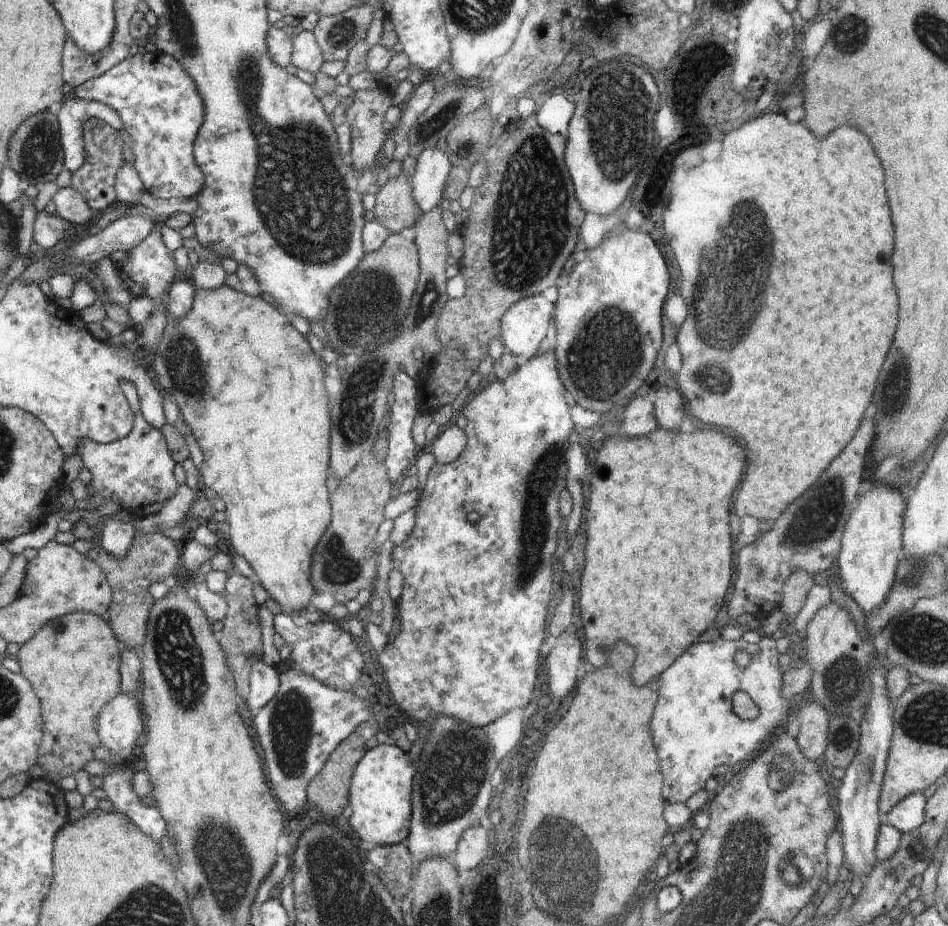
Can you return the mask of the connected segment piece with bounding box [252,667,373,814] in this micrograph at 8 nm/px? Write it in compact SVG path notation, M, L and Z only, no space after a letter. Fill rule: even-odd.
M281 668L279 679L278 694L254 713L252 730L256 730L256 736L264 750L264 764L268 772L266 779L272 784L274 797L280 806L284 806L291 813L302 814L310 806L307 786L312 777L320 772L334 748L347 739L359 724L373 718L373 714L368 710L368 703L352 691L333 689L298 668Z

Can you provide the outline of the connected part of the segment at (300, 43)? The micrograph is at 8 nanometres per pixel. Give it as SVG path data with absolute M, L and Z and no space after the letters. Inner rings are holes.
M313 31L292 35L292 44L291 64L313 75L321 70L324 60Z

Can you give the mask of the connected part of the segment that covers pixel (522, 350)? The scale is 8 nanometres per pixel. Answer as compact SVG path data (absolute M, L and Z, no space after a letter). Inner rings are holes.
M550 286L540 295L534 295L514 303L502 315L501 318L501 338L506 351L512 353L517 358L531 359L536 356L538 347L546 335L550 335L549 326L554 320L555 301L559 297L559 288ZM556 288L556 294L552 290Z

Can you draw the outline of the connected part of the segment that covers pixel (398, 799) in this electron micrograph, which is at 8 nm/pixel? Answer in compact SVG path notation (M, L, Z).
M378 744L365 752L351 778L348 804L349 824L364 842L397 845L409 835L414 773L406 752L395 744Z

